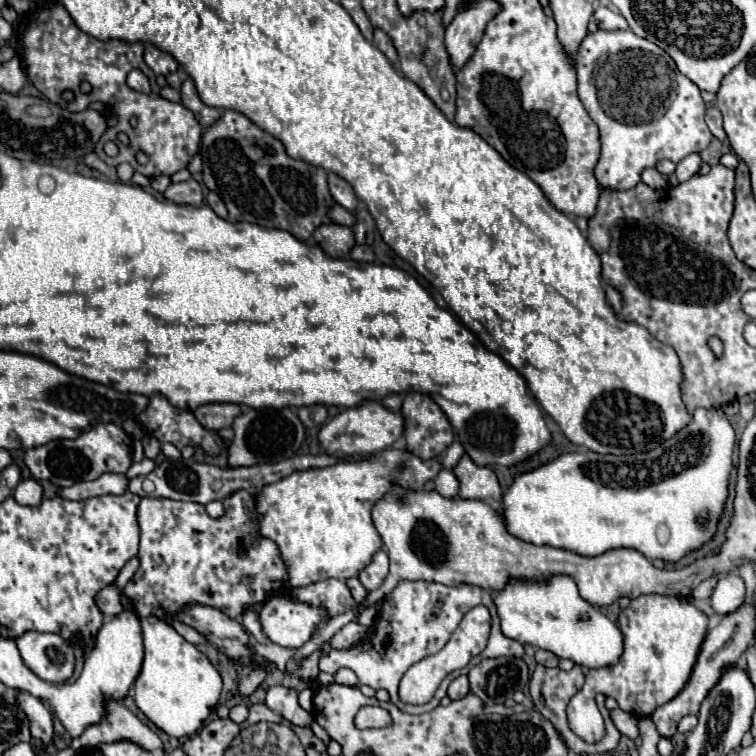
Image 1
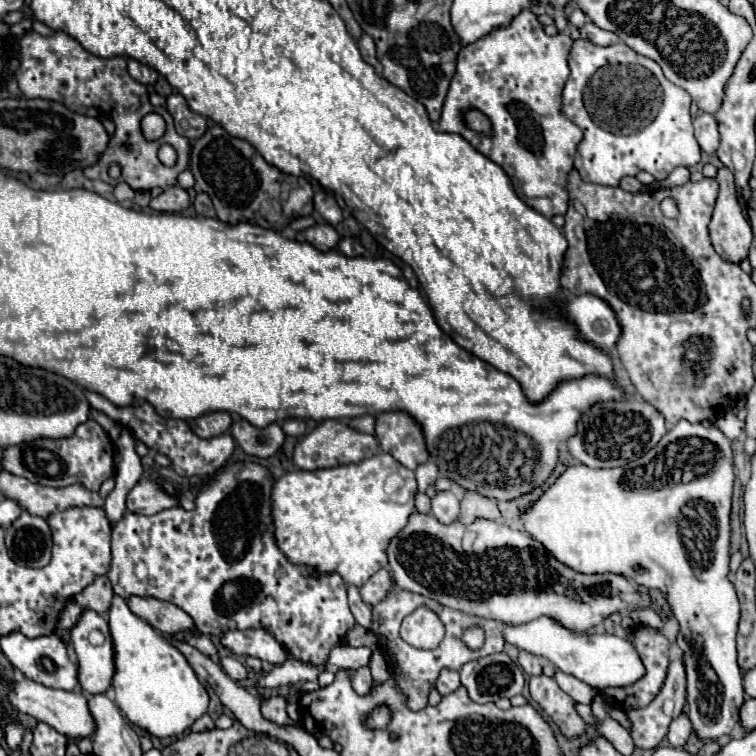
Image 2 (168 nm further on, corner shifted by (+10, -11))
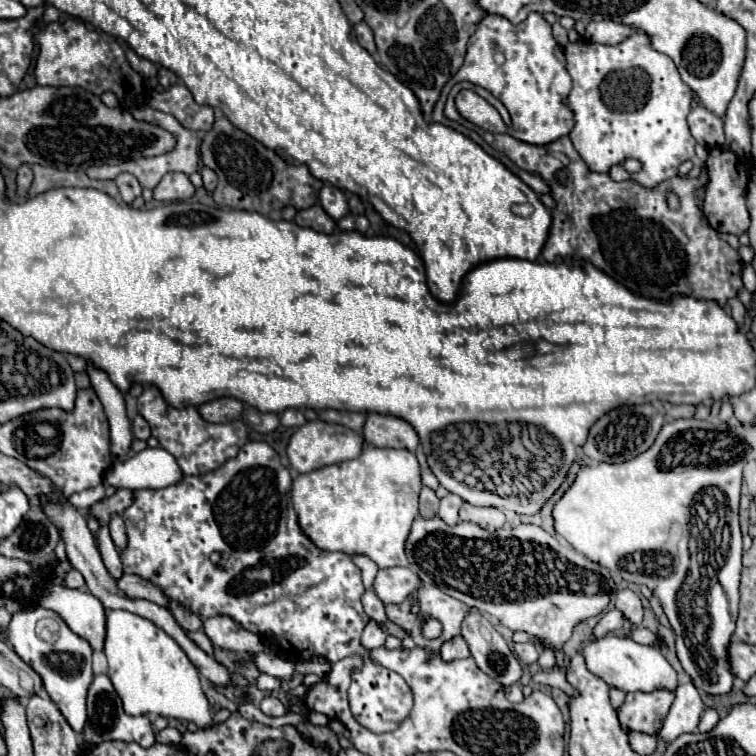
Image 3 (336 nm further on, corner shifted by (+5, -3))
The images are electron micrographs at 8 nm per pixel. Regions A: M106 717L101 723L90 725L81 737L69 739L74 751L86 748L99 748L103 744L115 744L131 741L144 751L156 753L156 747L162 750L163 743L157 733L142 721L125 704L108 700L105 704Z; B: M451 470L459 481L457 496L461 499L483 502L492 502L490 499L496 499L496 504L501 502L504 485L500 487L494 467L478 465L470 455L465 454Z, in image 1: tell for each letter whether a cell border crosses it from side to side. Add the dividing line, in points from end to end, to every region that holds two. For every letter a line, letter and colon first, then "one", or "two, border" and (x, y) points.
A: one
B: one

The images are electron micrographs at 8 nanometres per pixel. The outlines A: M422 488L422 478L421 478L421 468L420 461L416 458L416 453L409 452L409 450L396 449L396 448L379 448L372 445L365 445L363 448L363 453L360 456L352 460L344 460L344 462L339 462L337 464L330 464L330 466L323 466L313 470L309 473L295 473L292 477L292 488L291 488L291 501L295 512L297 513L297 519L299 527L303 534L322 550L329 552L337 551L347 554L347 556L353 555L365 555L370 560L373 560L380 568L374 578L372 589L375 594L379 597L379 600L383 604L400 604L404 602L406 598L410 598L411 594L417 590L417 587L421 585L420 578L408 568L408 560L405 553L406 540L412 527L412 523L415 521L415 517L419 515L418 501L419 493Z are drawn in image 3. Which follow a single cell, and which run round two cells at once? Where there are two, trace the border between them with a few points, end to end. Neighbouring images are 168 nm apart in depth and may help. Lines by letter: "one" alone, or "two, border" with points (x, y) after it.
A: two, border (407, 567), (392, 565), (380, 569)

